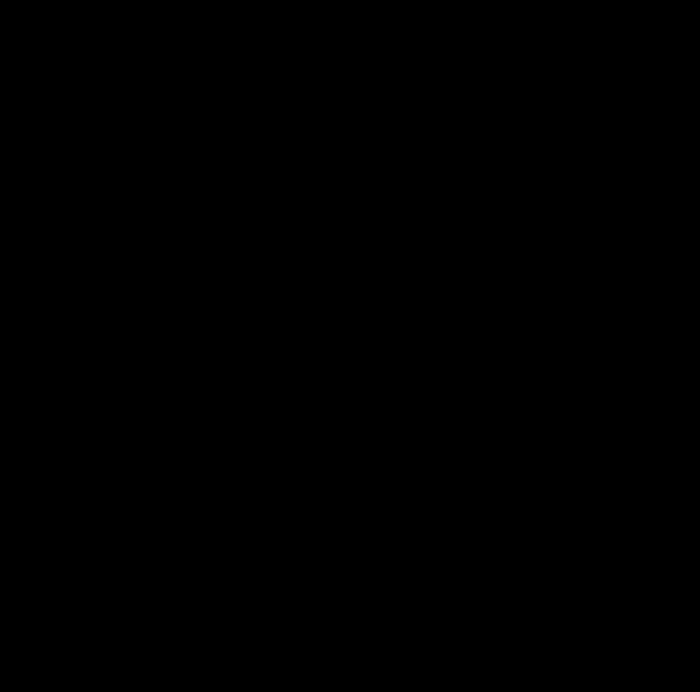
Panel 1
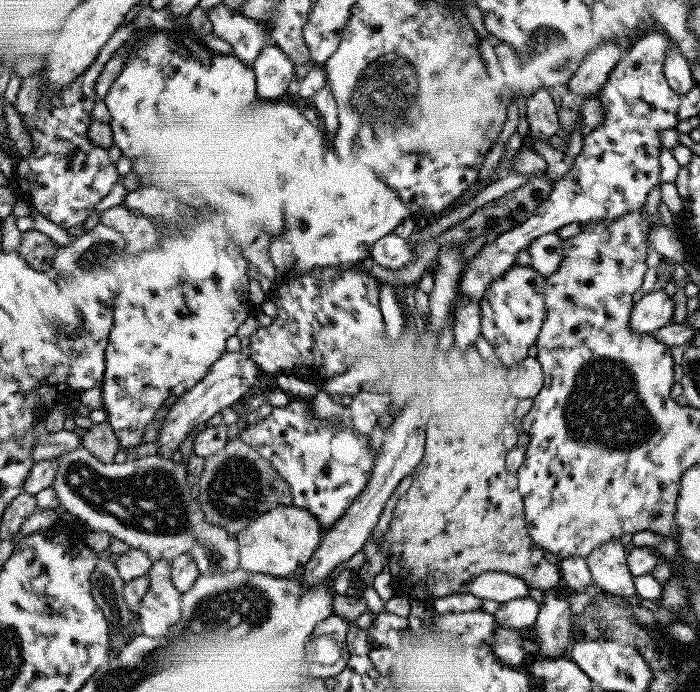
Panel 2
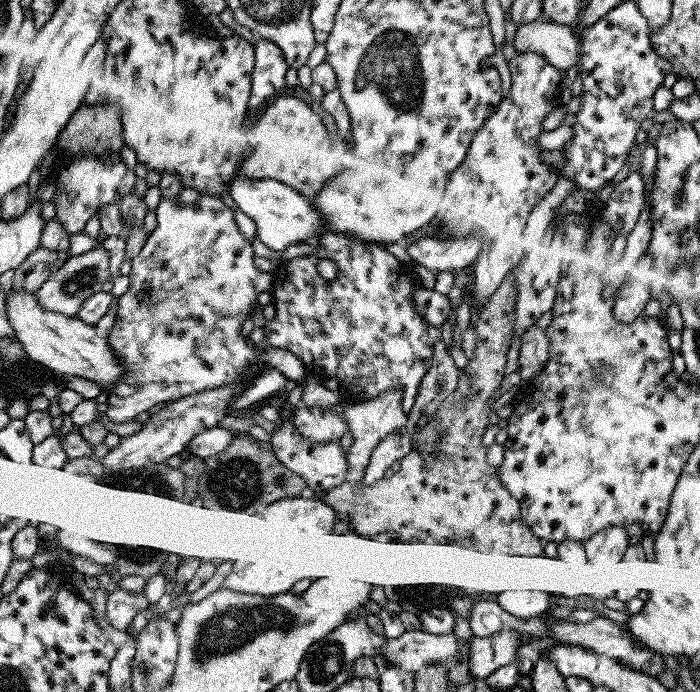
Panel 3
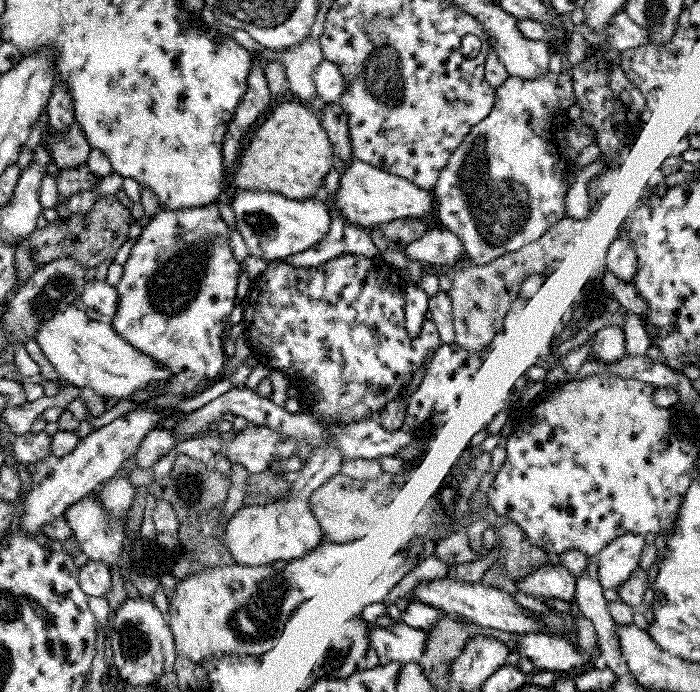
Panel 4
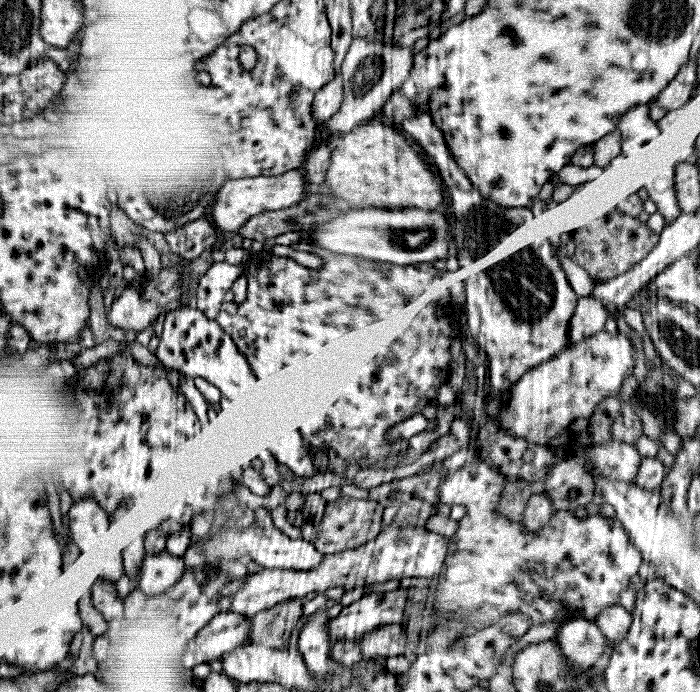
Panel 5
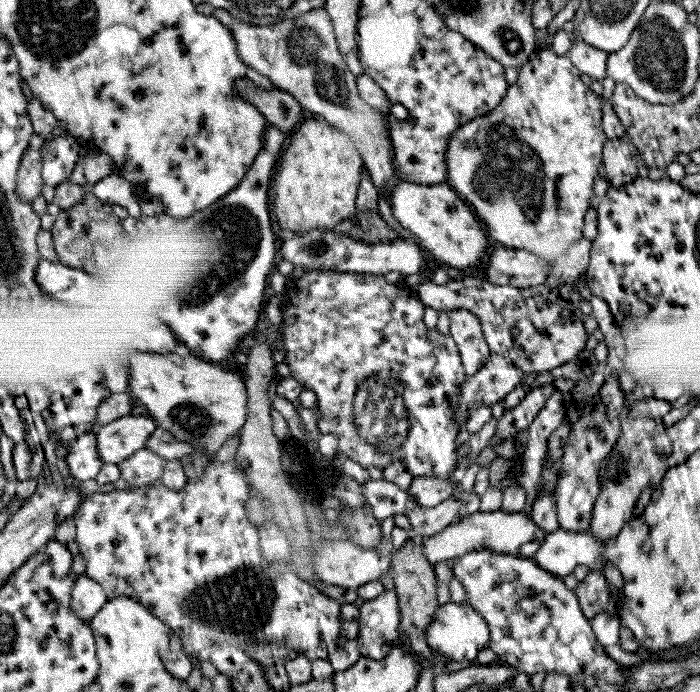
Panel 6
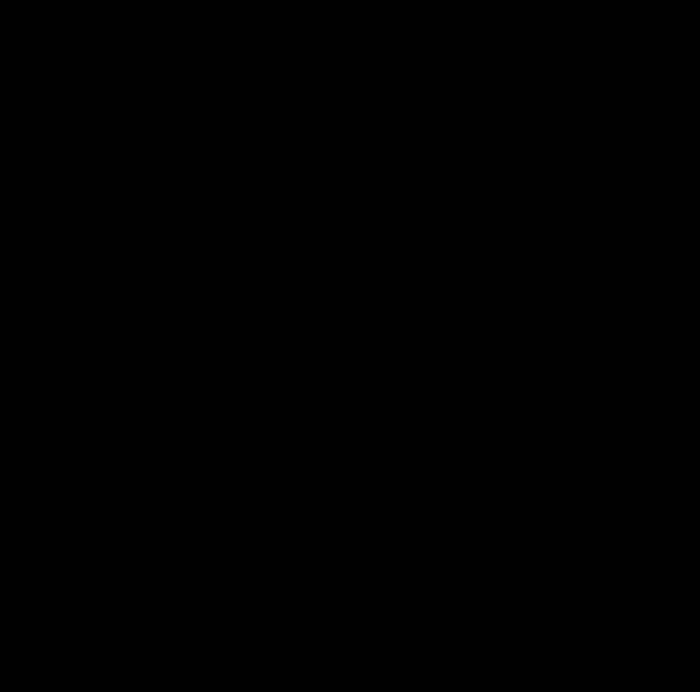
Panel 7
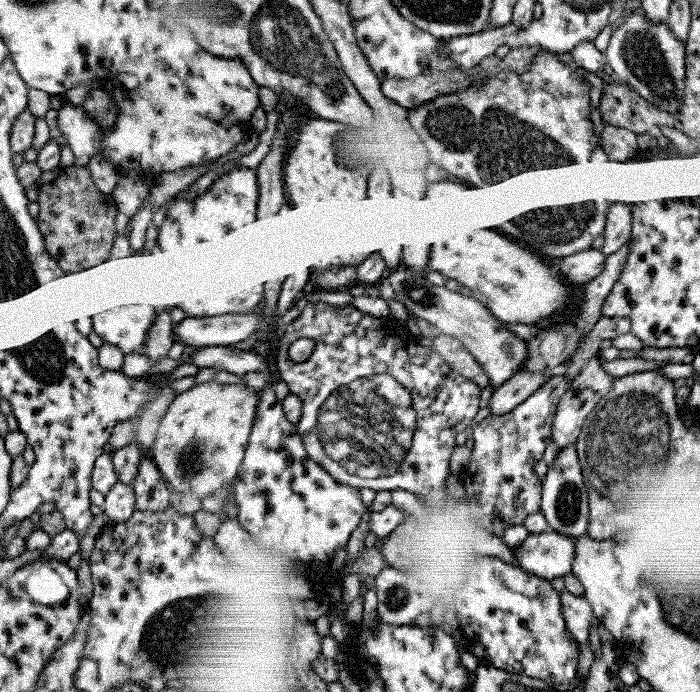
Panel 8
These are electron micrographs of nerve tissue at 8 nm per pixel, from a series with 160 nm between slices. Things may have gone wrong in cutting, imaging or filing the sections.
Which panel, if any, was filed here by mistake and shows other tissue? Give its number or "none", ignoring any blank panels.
none

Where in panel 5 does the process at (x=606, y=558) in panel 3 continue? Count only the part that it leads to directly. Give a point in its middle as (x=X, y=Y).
(x=91, y=528)

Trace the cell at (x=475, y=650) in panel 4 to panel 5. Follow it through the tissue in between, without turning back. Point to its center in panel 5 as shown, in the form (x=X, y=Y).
(x=252, y=664)

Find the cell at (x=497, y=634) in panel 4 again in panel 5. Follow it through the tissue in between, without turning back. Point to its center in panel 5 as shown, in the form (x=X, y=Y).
(x=275, y=626)

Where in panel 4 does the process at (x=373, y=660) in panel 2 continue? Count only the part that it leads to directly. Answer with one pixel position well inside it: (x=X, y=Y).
(x=412, y=689)

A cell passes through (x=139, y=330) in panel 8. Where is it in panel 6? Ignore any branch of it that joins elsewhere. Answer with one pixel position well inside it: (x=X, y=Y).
(x=73, y=287)

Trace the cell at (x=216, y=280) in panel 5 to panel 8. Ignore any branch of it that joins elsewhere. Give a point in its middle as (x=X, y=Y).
(x=449, y=348)

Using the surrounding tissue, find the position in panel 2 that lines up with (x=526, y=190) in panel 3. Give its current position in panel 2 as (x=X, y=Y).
(x=530, y=218)

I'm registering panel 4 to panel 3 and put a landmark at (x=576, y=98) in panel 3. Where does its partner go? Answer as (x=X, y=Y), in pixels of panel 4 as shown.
(x=566, y=130)

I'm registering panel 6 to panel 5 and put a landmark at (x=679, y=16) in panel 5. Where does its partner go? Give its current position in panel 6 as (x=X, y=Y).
(x=36, y=26)

